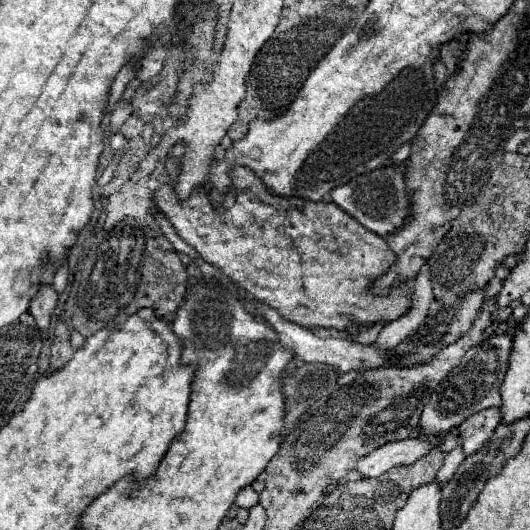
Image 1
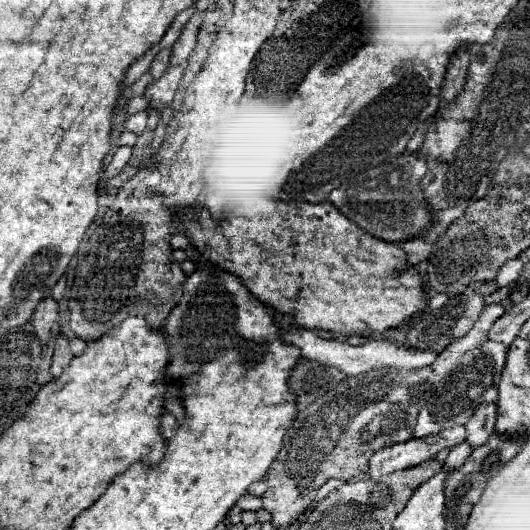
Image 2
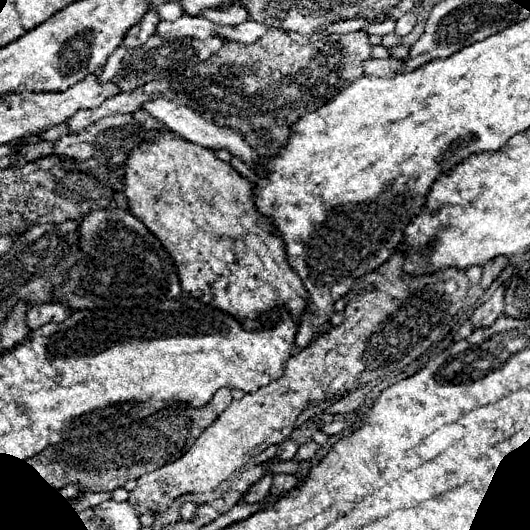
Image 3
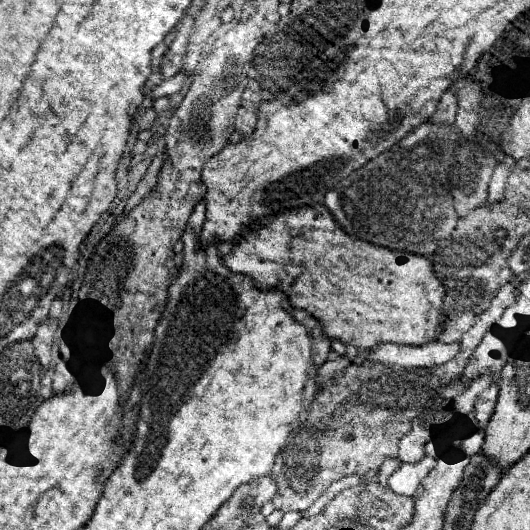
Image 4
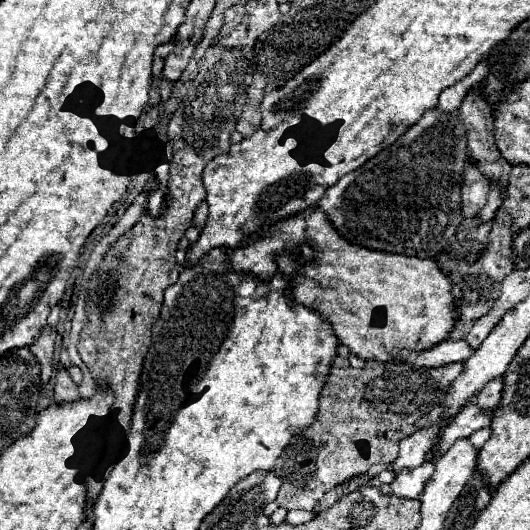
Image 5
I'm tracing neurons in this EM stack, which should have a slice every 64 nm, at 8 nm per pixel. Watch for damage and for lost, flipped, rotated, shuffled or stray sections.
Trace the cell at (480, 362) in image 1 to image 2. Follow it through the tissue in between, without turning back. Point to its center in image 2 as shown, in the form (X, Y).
(457, 397)

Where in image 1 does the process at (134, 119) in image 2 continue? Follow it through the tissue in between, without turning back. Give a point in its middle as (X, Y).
(133, 127)

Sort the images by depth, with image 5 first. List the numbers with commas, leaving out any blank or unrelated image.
5, 4, 3, 2, 1

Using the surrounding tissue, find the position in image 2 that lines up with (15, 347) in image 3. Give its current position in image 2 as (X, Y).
(449, 77)

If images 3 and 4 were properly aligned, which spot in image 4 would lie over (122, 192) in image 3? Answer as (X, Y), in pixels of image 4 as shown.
(426, 264)

